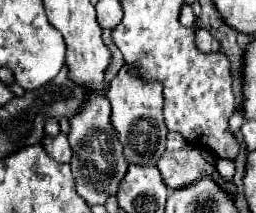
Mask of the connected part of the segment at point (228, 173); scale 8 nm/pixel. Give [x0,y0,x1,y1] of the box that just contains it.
[217,158,235,180]

